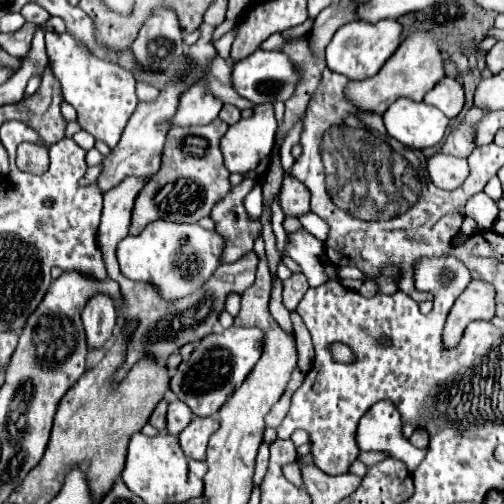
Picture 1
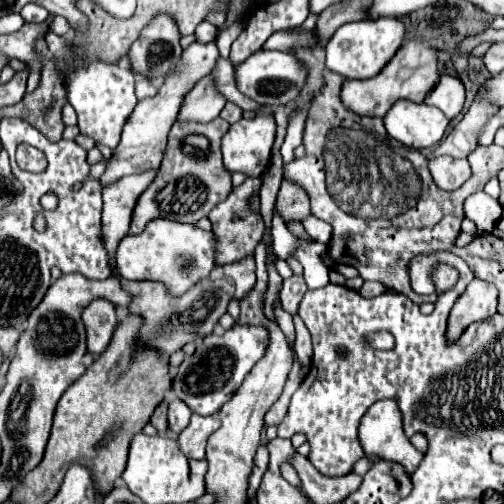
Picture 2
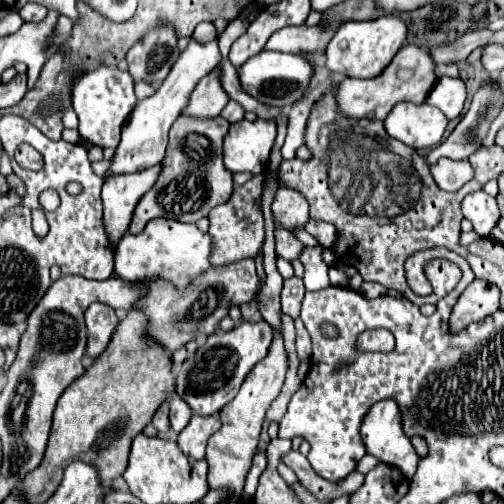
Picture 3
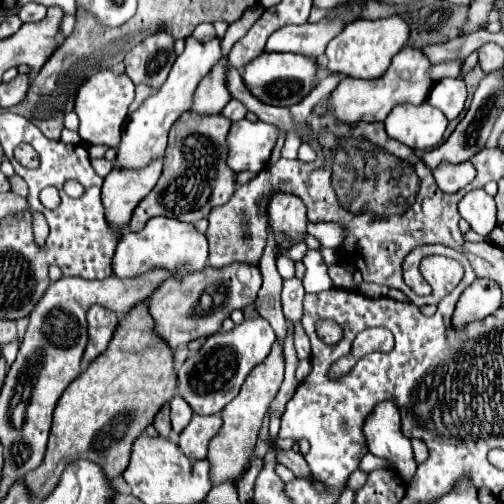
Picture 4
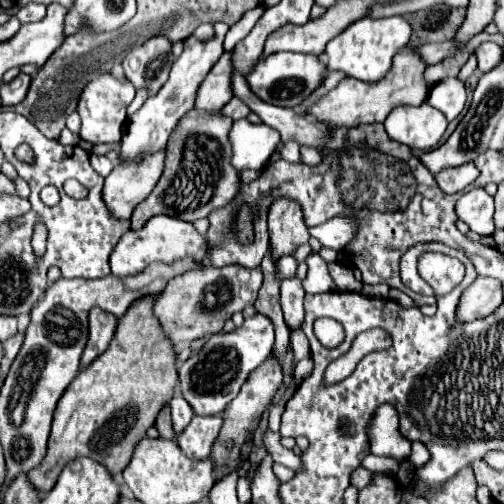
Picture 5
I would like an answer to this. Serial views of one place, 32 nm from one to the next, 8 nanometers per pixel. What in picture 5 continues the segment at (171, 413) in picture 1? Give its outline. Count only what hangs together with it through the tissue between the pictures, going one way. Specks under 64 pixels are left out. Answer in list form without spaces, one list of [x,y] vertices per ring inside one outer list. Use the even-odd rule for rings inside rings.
[[[176,396],[170,400],[170,406],[172,406],[172,422],[174,422],[174,432],[180,434],[188,424],[190,420],[194,418],[194,412],[190,408],[190,404],[182,398],[182,396]]]

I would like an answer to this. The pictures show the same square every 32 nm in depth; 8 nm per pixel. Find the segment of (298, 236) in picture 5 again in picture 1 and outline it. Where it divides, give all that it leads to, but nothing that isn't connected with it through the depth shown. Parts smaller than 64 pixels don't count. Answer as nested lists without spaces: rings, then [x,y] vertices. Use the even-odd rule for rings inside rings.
[[[284,178],[282,188],[280,188],[280,208],[284,210],[286,216],[302,216],[304,212],[310,210],[310,192],[308,188],[294,180],[294,178]]]

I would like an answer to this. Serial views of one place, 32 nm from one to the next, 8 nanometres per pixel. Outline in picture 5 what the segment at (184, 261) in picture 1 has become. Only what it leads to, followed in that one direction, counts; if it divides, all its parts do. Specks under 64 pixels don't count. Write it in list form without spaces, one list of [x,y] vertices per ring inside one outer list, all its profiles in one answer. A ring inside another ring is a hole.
[[[152,216],[148,224],[140,230],[128,230],[116,244],[110,256],[110,270],[116,276],[132,276],[136,272],[142,272],[152,262],[164,262],[172,264],[174,260],[192,256],[198,262],[204,262],[206,258],[206,238],[196,232],[196,228],[190,222],[176,220],[174,216]]]

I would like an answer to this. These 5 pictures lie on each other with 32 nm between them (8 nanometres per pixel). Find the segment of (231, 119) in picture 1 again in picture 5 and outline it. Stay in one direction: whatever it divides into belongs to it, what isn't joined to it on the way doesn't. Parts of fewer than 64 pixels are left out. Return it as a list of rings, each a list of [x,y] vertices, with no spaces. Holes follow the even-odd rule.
[[[236,96],[222,108],[222,114],[224,116],[230,116],[232,120],[240,120],[240,118],[246,118],[248,114],[250,114],[250,108],[244,104],[244,102],[240,102],[240,100],[236,100]]]

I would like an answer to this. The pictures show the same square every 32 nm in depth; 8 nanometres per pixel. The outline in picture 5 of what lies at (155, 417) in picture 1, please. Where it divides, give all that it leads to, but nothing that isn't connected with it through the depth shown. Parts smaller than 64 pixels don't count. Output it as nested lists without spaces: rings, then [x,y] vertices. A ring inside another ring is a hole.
[[[164,406],[156,418],[156,424],[154,424],[160,432],[162,438],[174,438],[174,430],[172,430],[172,420],[170,420],[170,406]]]

